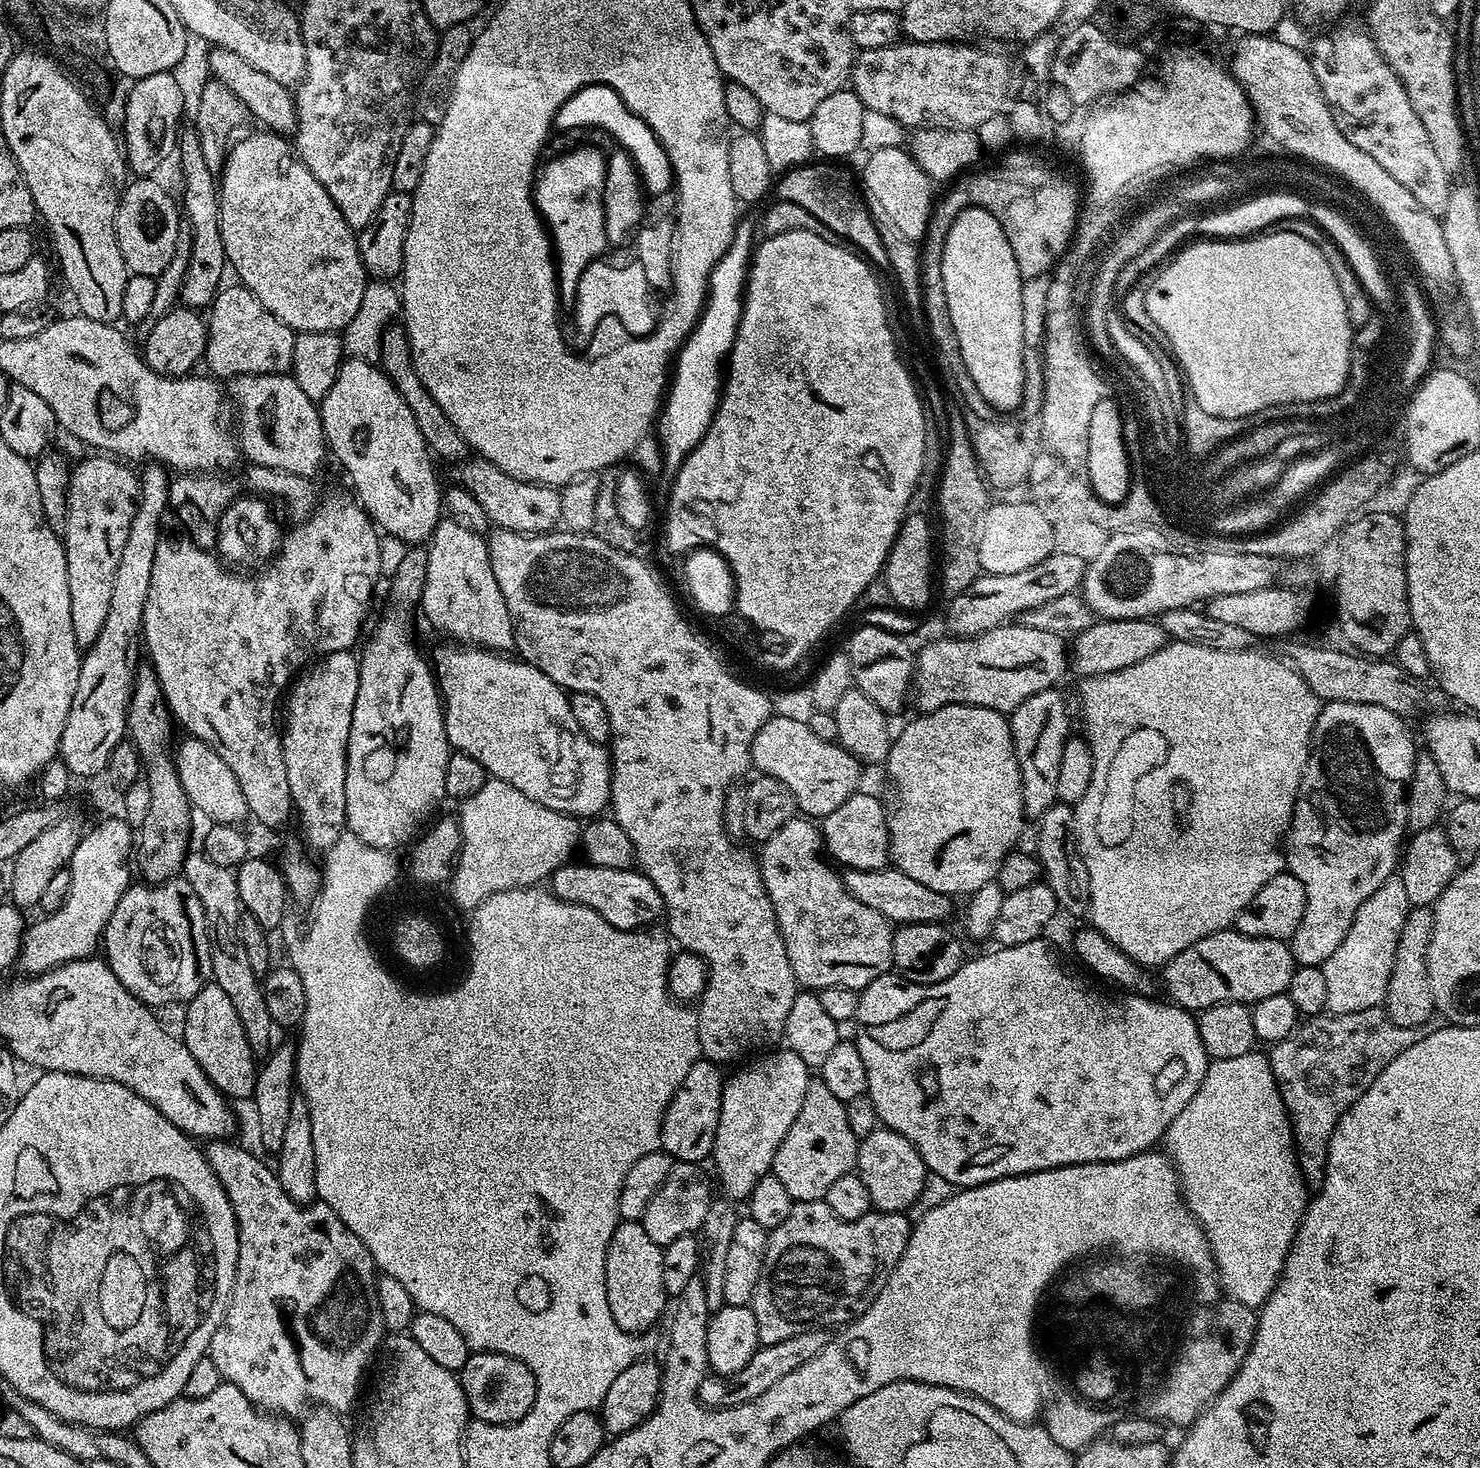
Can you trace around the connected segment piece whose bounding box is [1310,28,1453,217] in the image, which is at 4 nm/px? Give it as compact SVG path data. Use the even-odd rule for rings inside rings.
M1340 28L1333 34L1332 40L1328 36L1320 36L1313 42L1310 59L1314 74L1318 78L1318 86L1333 111L1339 113L1341 111L1358 122L1370 124L1370 128L1347 127L1345 132L1350 142L1354 142L1354 146L1358 146L1360 150L1366 150L1366 154L1370 154L1374 162L1381 164L1397 182L1402 182L1402 186L1406 186L1406 190L1410 190L1410 194L1418 198L1418 203L1425 210L1430 210L1430 214L1435 216L1443 217L1446 202L1450 202L1453 189L1453 185L1448 184L1450 173L1442 170L1442 162L1430 142L1430 134L1426 134L1426 126L1422 126L1422 118L1418 118L1418 114L1414 114L1414 106L1410 106L1410 94L1406 94L1398 74L1394 74L1394 70L1382 58L1371 35L1364 30L1359 32L1356 28Z

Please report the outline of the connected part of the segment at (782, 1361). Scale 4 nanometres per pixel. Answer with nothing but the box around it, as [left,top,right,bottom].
[700,1328,833,1408]

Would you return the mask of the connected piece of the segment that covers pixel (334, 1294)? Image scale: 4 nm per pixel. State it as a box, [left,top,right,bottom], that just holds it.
[204,1139,386,1418]

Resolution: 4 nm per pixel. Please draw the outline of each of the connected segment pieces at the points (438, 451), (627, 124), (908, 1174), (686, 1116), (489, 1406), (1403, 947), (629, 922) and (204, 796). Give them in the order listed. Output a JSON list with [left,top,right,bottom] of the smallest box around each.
[[378,326,470,466],[553,84,675,194],[855,1126,926,1212],[660,1058,725,1164],[458,1351,536,1424],[1382,907,1436,1028],[550,862,664,932],[174,738,250,825]]

